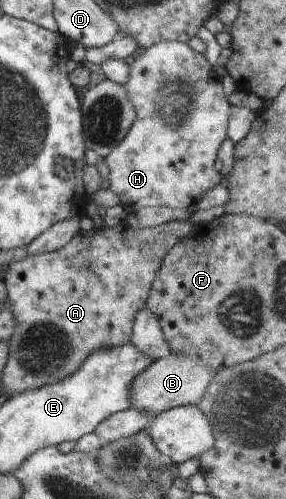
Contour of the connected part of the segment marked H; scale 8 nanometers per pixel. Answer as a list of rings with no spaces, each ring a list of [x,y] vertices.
[[[162,41],[139,51],[139,57],[133,61],[130,65],[130,76],[127,83],[123,85],[126,89],[127,95],[133,104],[136,111],[135,119],[132,126],[129,128],[127,135],[121,140],[119,145],[115,146],[115,149],[111,150],[111,153],[104,159],[109,168],[109,182],[110,188],[115,195],[119,196],[121,204],[124,207],[128,207],[130,210],[139,209],[143,207],[154,208],[159,206],[165,206],[174,210],[186,210],[187,208],[197,207],[197,202],[209,191],[213,189],[217,184],[224,183],[224,176],[213,167],[215,159],[218,157],[218,151],[223,143],[223,140],[227,139],[228,133],[228,119],[230,116],[230,107],[232,106],[225,98],[223,94],[223,83],[221,76],[213,70],[211,64],[207,61],[203,54],[197,53],[188,43],[176,42],[176,41]]]

